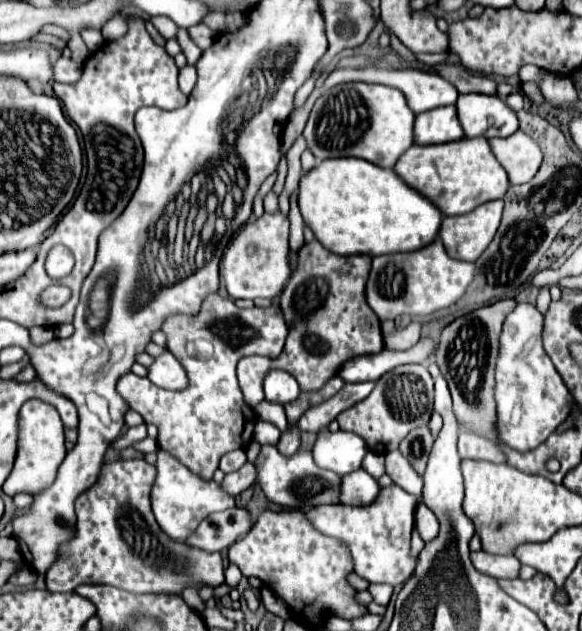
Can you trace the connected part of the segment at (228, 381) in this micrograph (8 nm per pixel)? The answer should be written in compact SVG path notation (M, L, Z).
M209 294L197 316L171 316L163 324L163 332L167 334L169 352L189 374L189 388L181 392L163 390L153 386L149 378L137 378L129 372L119 380L117 392L131 410L143 416L145 424L157 426L161 450L173 454L199 478L211 480L221 456L237 448L247 448L253 438L257 416L243 400L235 366L243 356L265 354L277 358L281 354L287 338L287 324L281 314L279 296L271 300L269 308L241 310L233 300Z

